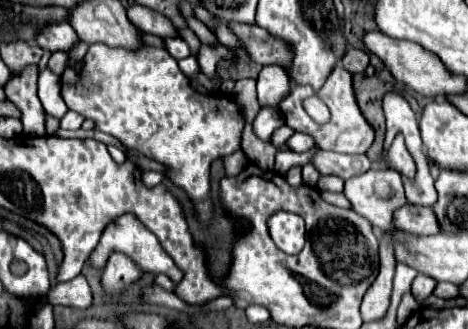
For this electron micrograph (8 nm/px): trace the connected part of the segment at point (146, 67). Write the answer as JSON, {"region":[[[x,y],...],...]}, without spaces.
{"region":[[[90,45],[86,55],[74,65],[68,65],[60,79],[62,79],[62,97],[68,109],[80,113],[84,119],[94,121],[94,129],[116,137],[118,141],[122,141],[124,147],[168,165],[172,171],[172,181],[184,187],[188,195],[194,199],[200,219],[206,223],[212,217],[212,207],[208,197],[210,163],[222,155],[230,155],[240,149],[240,139],[246,125],[244,105],[240,105],[232,93],[230,95],[198,93],[196,97],[196,89],[190,85],[188,77],[178,69],[176,59],[168,51],[148,45],[146,49],[134,53],[124,49],[110,49],[106,45]]]}

